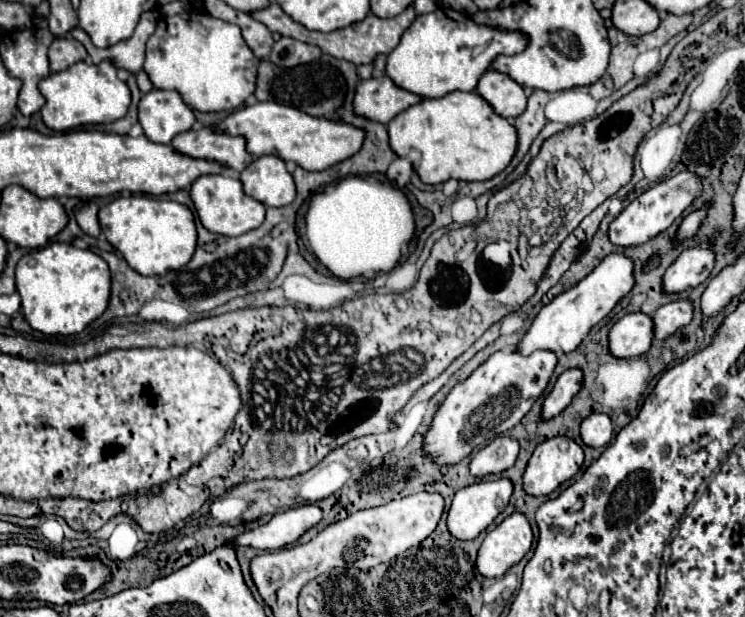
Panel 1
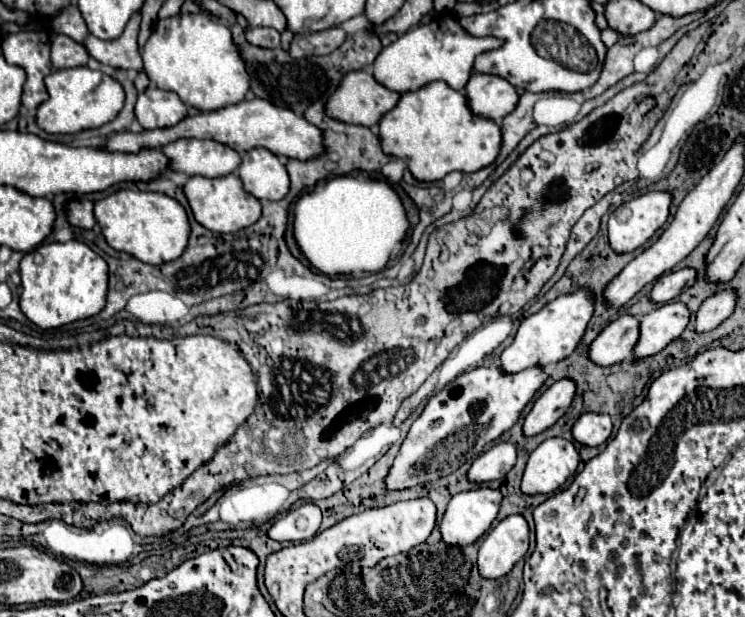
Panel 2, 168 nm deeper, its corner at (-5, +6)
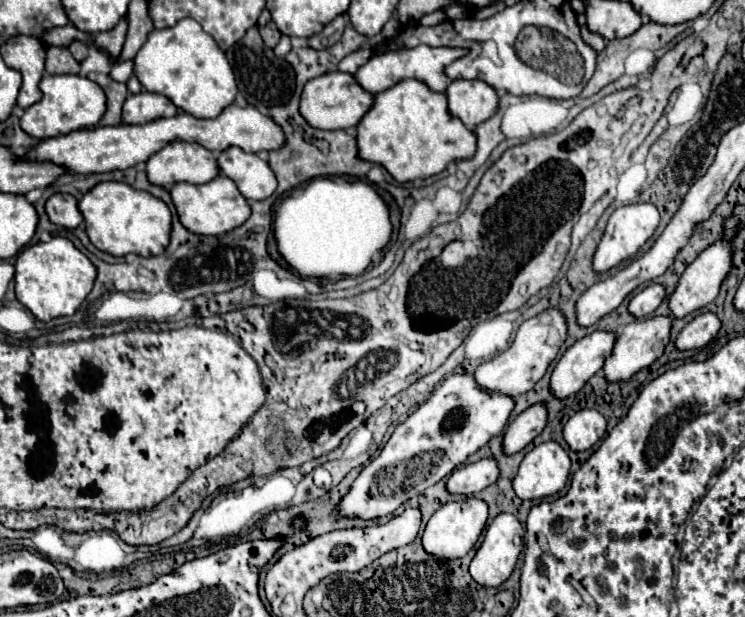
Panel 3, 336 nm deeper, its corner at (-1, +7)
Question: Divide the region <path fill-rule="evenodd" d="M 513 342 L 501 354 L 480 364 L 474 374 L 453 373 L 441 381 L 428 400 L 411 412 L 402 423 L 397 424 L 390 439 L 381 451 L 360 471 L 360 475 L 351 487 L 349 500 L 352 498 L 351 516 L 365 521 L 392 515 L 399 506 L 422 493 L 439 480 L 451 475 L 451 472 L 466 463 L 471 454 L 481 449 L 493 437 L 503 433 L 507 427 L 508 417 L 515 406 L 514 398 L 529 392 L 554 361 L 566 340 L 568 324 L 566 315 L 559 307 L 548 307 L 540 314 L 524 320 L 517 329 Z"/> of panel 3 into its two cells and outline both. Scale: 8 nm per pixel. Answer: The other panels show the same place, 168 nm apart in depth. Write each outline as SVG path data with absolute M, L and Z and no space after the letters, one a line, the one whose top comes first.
M548 307L540 314L524 320L517 329L513 342L501 354L480 364L475 371L474 379L482 388L507 396L517 397L529 392L547 371L546 368L554 361L561 346L566 340L568 324L566 315L559 307Z
M450 374L426 402L396 425L385 446L360 471L349 496L351 516L367 521L392 515L411 497L449 477L471 454L505 431L514 398L482 388L473 374Z

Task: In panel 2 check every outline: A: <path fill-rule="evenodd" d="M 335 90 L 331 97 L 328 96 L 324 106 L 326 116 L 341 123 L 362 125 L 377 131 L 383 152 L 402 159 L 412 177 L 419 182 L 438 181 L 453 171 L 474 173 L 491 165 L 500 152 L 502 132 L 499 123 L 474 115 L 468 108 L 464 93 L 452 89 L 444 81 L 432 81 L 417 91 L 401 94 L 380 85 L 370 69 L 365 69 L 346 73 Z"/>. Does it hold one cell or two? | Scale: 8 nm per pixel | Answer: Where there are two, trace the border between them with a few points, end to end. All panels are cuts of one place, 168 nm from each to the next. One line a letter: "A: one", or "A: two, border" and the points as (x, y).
A: two, border (401, 94), (394, 107), (379, 119), (377, 131)

